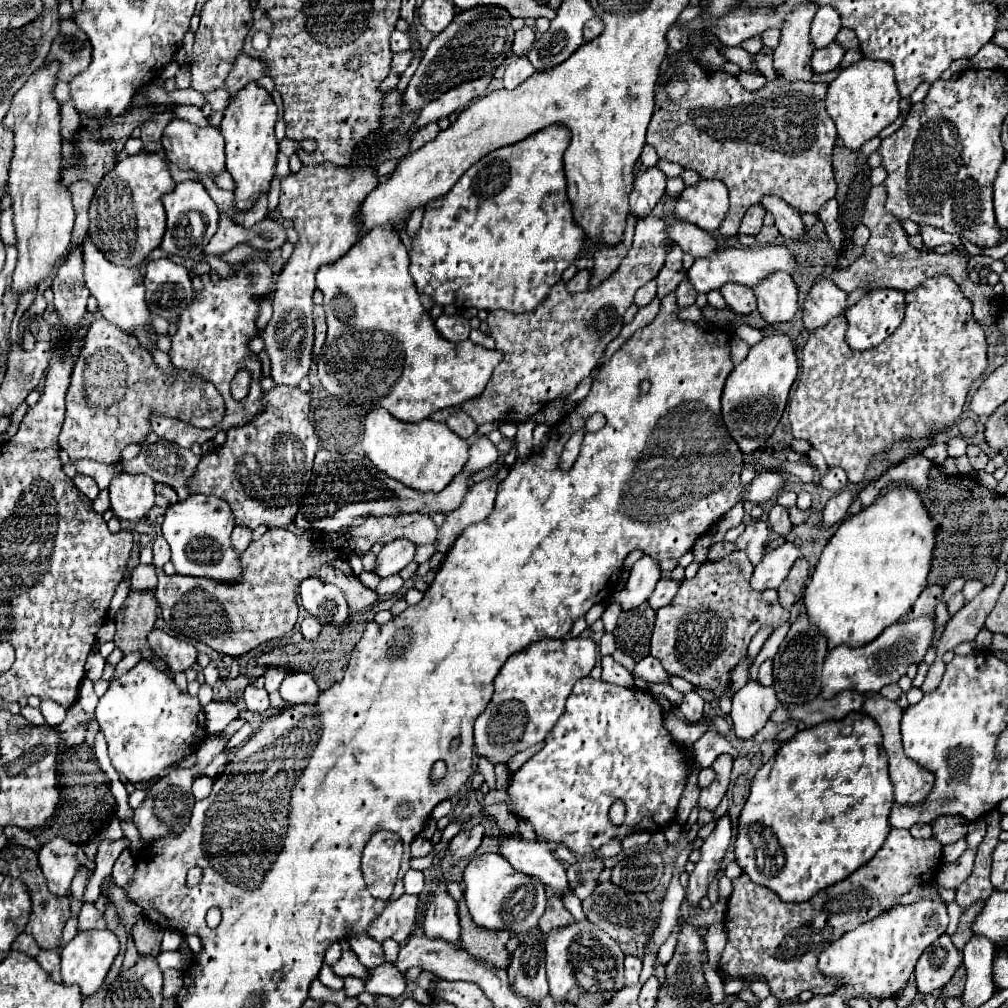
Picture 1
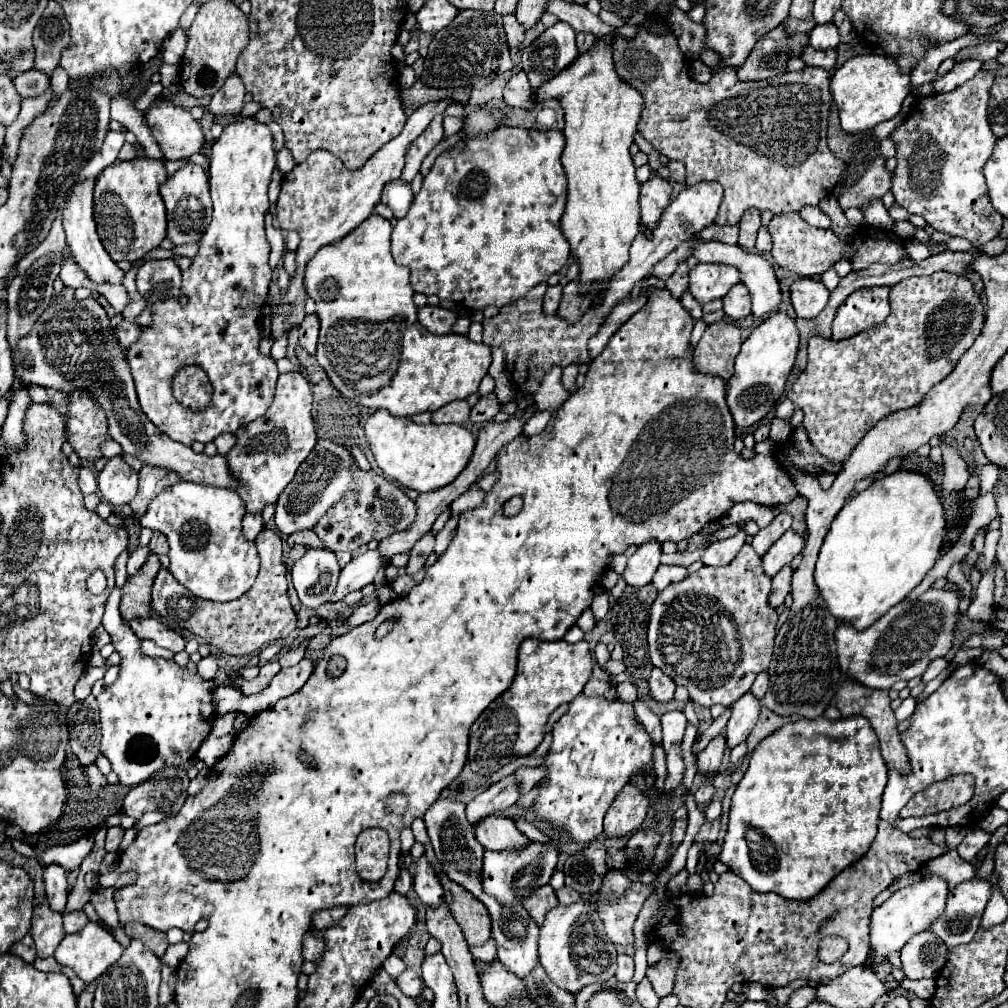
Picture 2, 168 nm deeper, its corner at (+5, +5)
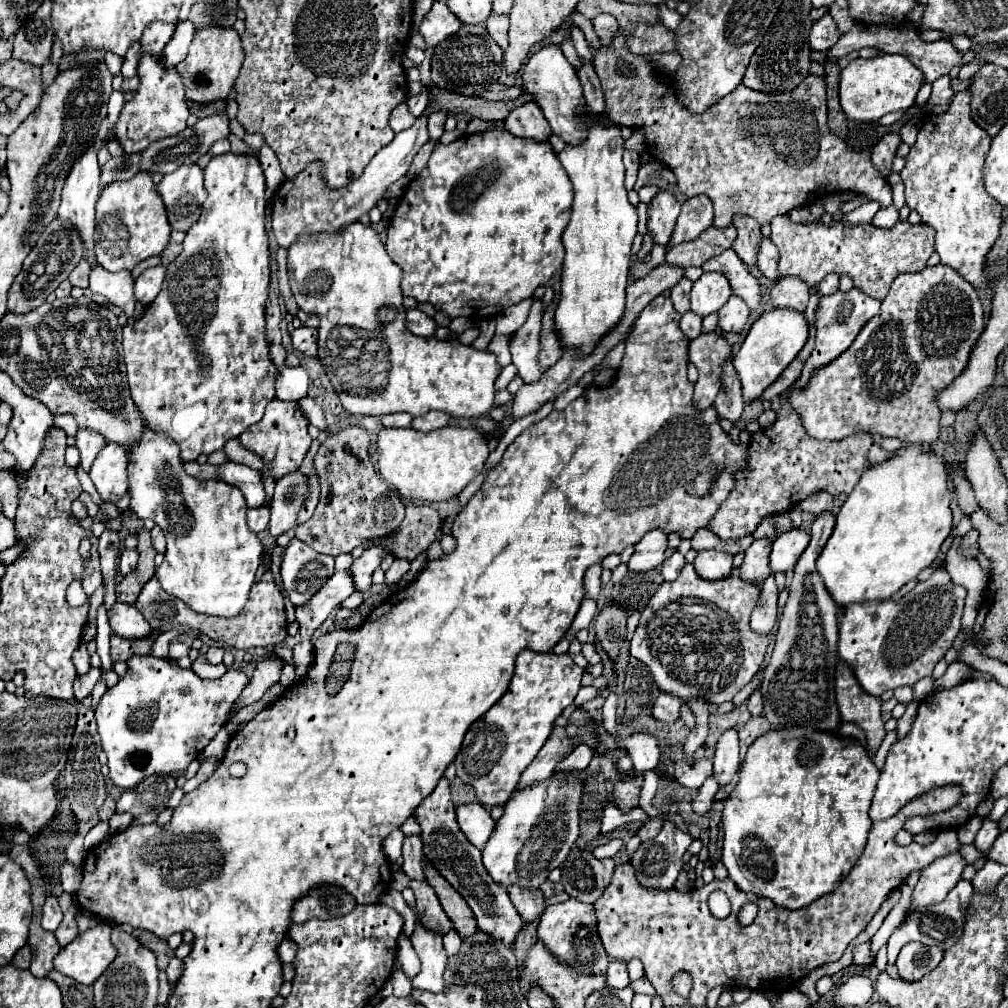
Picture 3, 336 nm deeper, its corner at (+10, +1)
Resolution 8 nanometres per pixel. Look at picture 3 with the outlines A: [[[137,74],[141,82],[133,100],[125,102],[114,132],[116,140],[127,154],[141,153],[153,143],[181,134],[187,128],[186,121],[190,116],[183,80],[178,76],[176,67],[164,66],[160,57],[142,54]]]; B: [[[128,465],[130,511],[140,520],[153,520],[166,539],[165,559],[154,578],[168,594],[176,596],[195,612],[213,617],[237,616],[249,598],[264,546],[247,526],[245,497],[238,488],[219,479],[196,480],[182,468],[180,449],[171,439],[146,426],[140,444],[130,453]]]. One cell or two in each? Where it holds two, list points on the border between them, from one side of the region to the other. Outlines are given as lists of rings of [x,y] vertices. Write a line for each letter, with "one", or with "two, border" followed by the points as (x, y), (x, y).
A: one
B: one

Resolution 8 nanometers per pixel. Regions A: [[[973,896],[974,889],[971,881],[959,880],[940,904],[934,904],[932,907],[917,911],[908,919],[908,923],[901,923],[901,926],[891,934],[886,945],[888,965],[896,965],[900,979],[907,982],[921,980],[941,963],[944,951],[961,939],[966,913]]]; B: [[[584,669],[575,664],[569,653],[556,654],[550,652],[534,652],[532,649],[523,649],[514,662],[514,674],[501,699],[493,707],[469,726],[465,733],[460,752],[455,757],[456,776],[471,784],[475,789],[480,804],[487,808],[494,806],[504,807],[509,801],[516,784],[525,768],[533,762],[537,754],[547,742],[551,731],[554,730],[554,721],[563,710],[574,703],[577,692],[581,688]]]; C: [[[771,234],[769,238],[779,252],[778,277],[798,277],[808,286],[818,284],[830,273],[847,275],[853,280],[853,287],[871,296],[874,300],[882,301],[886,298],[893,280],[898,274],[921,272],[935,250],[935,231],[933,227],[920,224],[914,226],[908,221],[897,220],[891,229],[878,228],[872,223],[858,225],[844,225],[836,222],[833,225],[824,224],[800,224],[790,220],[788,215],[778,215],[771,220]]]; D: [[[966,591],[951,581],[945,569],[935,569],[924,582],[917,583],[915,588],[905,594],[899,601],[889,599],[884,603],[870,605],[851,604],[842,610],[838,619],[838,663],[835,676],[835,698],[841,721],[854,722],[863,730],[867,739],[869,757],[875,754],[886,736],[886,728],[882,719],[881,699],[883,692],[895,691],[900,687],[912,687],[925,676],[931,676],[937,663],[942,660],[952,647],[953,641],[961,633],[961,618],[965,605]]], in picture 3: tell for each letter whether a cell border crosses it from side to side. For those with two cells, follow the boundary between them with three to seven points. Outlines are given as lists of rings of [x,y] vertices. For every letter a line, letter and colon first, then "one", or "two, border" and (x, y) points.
A: two, border (944, 950), (918, 940), (911, 940), (898, 952), (896, 964)
B: one
C: one
D: two, border (839, 660), (844, 661), (848, 665), (853, 677), (866, 691), (873, 696), (879, 697)

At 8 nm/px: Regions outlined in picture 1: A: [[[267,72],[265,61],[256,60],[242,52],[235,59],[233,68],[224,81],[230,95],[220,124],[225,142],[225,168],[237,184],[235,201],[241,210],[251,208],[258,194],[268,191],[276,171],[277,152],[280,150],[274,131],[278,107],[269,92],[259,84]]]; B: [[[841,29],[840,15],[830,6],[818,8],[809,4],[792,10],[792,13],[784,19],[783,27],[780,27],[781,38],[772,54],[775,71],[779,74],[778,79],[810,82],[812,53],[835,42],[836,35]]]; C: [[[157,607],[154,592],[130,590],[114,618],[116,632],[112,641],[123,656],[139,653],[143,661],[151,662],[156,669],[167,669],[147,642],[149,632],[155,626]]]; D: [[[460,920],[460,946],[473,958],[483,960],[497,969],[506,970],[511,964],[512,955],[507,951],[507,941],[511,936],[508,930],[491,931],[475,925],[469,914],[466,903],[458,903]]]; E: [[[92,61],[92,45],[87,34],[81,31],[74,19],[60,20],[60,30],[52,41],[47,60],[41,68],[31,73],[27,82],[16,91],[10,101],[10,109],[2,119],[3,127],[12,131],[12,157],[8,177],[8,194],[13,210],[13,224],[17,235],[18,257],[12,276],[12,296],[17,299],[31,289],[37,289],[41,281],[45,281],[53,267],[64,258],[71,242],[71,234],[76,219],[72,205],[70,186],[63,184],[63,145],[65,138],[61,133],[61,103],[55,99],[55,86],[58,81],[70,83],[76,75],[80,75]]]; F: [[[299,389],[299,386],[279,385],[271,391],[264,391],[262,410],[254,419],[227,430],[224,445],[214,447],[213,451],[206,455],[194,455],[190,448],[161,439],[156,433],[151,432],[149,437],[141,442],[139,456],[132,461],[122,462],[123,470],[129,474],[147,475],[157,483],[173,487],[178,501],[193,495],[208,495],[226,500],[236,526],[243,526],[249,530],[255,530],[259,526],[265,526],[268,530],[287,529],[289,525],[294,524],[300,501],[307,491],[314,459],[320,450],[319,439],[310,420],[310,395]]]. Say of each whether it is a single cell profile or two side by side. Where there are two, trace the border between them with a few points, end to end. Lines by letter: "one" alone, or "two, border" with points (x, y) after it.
A: two, border (258, 81), (256, 79), (251, 80), (230, 96)
B: two, border (818, 8), (812, 16), (809, 28), (809, 38), (814, 49)
C: one
D: one
E: two, border (46, 62), (54, 59), (59, 61), (60, 65), (56, 77), (58, 80)
F: two, border (200, 456), (195, 470), (186, 481), (186, 489), (189, 495)

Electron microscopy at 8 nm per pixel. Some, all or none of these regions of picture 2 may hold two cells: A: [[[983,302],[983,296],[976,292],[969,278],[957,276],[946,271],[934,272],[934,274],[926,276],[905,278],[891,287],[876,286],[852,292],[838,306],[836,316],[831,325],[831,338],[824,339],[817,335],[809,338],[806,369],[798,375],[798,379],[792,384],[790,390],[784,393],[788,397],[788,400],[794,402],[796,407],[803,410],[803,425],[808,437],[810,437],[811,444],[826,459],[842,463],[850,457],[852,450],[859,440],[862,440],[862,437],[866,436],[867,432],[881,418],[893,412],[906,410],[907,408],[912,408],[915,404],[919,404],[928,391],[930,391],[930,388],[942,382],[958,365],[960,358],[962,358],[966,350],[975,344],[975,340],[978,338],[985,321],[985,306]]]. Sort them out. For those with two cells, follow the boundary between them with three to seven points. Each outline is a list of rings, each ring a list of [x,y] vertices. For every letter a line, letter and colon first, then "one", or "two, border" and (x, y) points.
A: two, border (890, 287), (888, 292), (889, 312), (881, 323), (844, 339), (836, 340), (830, 338)

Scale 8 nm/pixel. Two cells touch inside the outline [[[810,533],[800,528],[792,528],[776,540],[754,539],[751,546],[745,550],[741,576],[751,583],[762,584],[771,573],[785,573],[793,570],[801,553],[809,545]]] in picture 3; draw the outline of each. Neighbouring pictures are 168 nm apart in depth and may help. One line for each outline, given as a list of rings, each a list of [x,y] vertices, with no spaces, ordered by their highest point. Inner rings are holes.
[[[792,528],[788,532],[776,535],[769,556],[770,572],[776,574],[793,570],[809,542],[810,533],[800,528]]]
[[[768,538],[754,539],[751,546],[745,550],[741,576],[751,583],[762,584],[766,576],[770,576],[769,556],[773,541]]]

